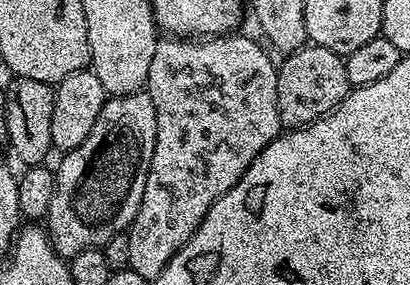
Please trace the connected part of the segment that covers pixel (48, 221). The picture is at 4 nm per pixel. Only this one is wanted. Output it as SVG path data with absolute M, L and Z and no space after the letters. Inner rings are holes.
M145 91L129 93L123 97L110 97L96 119L96 127L80 143L80 147L69 150L66 157L56 165L52 203L44 218L44 228L50 244L64 258L75 257L80 251L102 249L119 235L129 230L132 219L140 207L144 195L144 183L148 179L148 167L156 139L156 111L152 99Z

